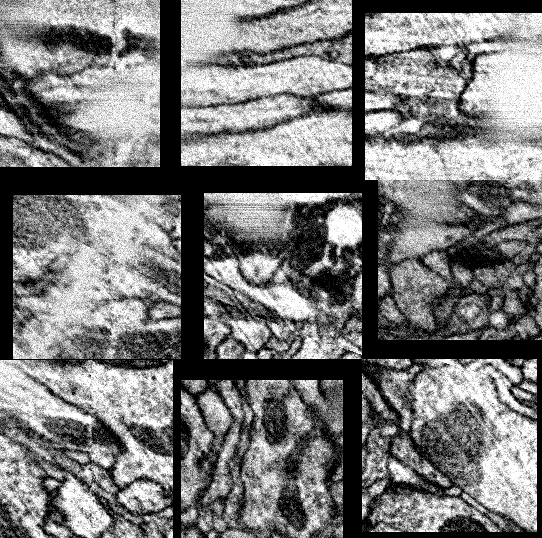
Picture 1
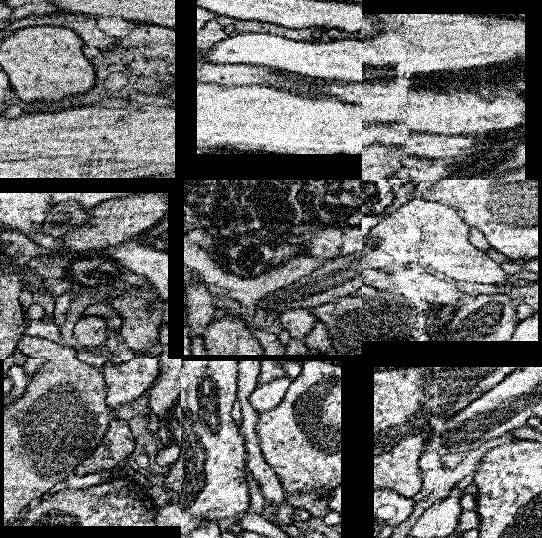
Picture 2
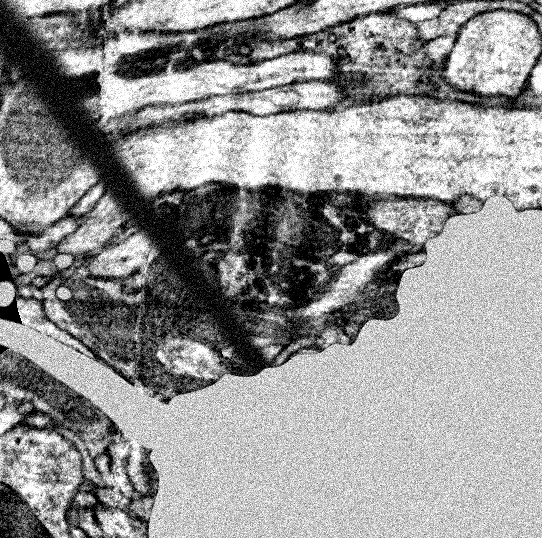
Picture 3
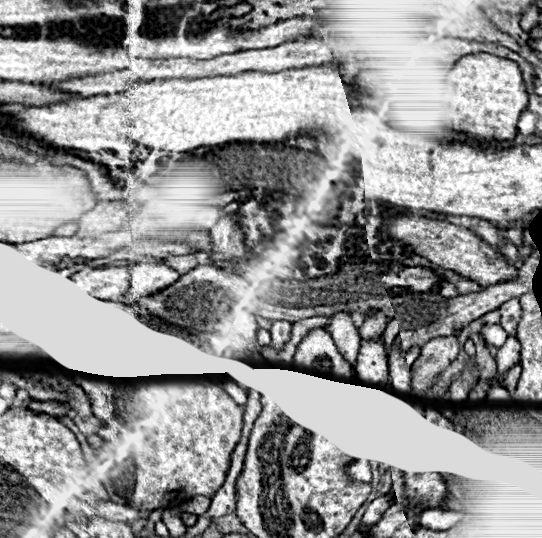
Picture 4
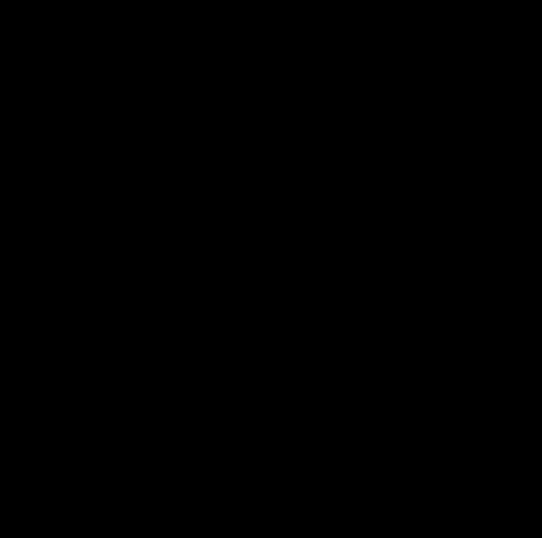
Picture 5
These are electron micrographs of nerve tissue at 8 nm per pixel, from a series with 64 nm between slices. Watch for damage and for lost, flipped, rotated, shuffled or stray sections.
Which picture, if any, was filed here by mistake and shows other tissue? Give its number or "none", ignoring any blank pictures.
none

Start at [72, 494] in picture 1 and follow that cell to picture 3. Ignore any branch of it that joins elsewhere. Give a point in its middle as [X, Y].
[112, 522]

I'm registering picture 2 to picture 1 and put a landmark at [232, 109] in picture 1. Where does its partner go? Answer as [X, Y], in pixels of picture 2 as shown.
[325, 83]

